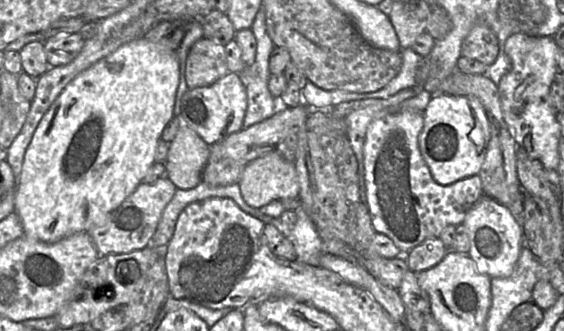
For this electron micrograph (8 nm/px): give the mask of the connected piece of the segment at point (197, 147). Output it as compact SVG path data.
M181 121L170 143L166 160L166 176L177 189L189 190L202 181L202 172L210 156L210 146Z

